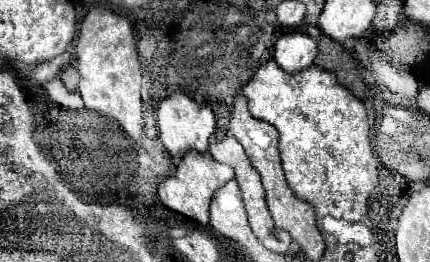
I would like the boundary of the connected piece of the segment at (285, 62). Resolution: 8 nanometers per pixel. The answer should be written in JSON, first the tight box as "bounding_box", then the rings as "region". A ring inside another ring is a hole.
{"bounding_box":[274,31,316,73],"region":[[[300,31],[282,35],[274,47],[274,59],[286,73],[298,73],[302,69],[308,69],[314,63],[316,53],[316,41]]]}

